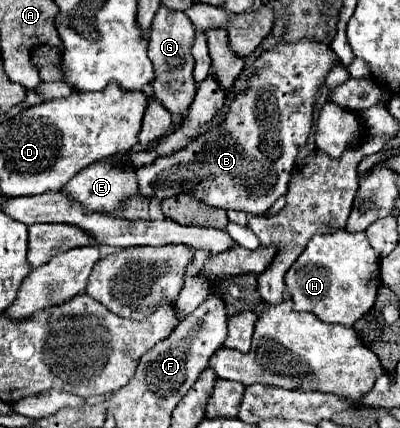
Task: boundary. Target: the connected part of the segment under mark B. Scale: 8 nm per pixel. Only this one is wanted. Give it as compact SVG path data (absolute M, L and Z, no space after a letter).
M301 39L297 43L279 43L275 49L265 51L255 61L255 75L249 79L247 89L235 97L227 119L221 125L199 135L199 139L189 143L183 151L161 157L151 165L141 167L137 171L139 193L149 199L167 199L179 193L191 193L195 199L211 207L239 209L249 215L265 215L271 205L287 191L295 157L307 143L313 125L313 105L335 61L337 55L331 51L329 45L311 39Z

